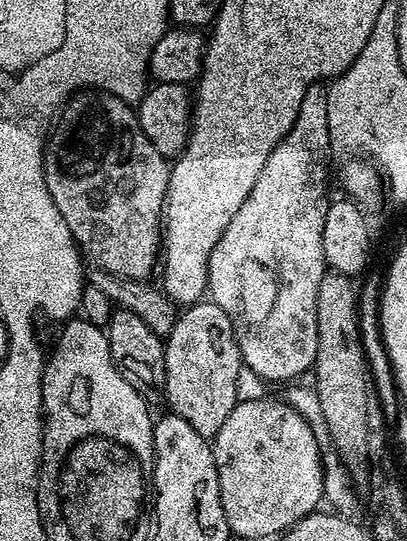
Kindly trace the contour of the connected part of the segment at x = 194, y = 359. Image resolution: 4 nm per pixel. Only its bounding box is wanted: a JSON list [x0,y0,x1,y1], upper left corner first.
[162,299,242,439]

